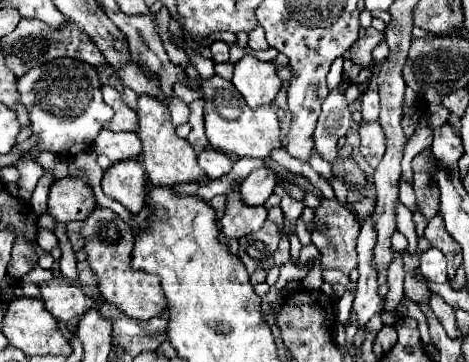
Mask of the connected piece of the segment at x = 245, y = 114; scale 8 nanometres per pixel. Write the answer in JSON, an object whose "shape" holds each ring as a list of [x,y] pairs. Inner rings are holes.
{"shape":[[[219,75],[211,79],[201,79],[199,89],[205,99],[205,135],[213,149],[237,155],[237,157],[269,157],[273,149],[281,147],[279,139],[279,119],[271,105],[249,109],[243,95],[235,91],[235,85]]]}

